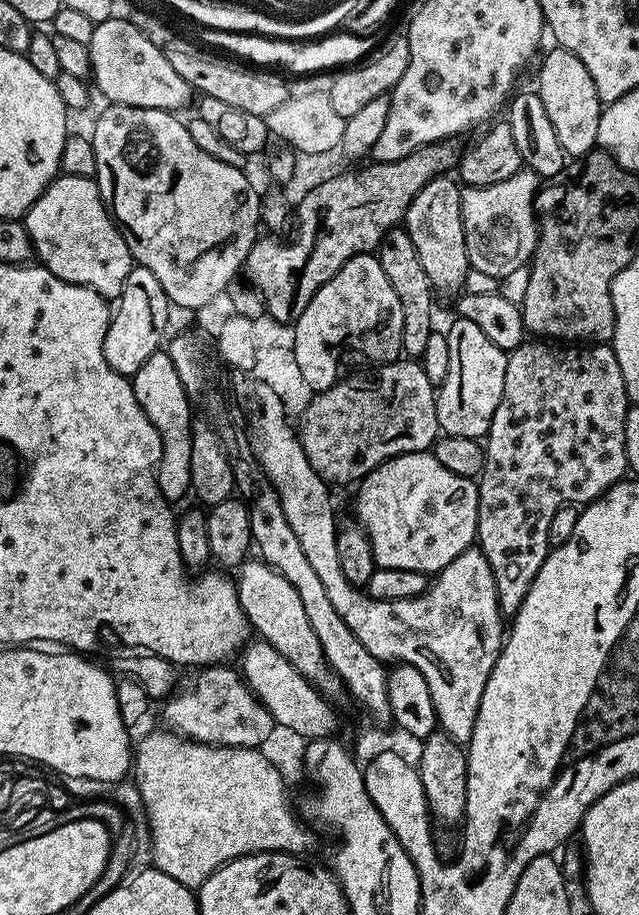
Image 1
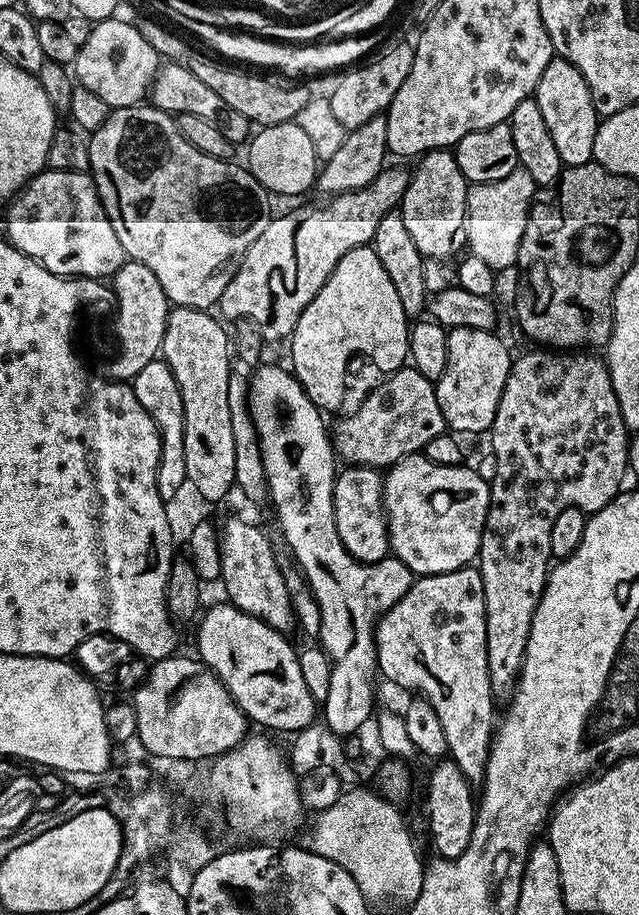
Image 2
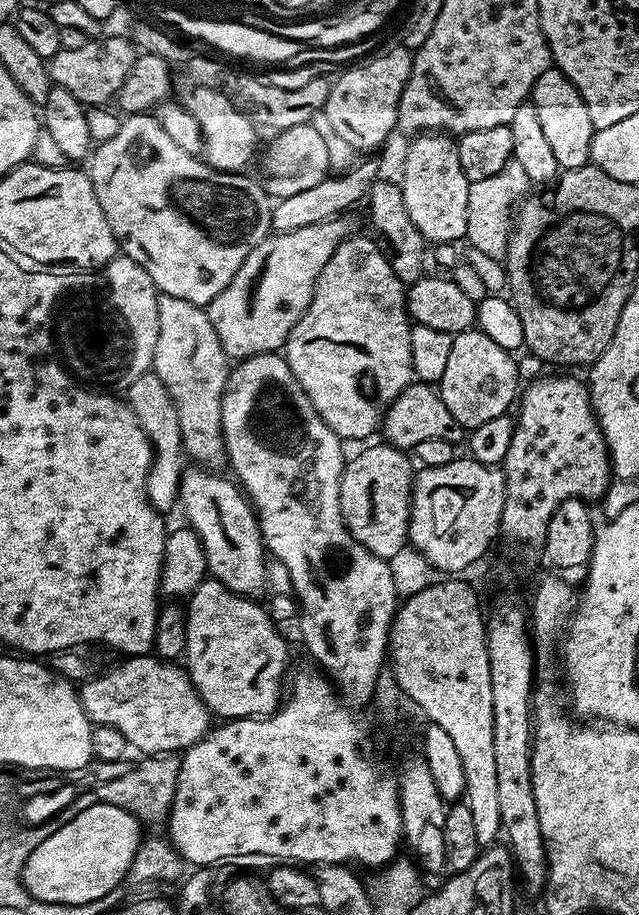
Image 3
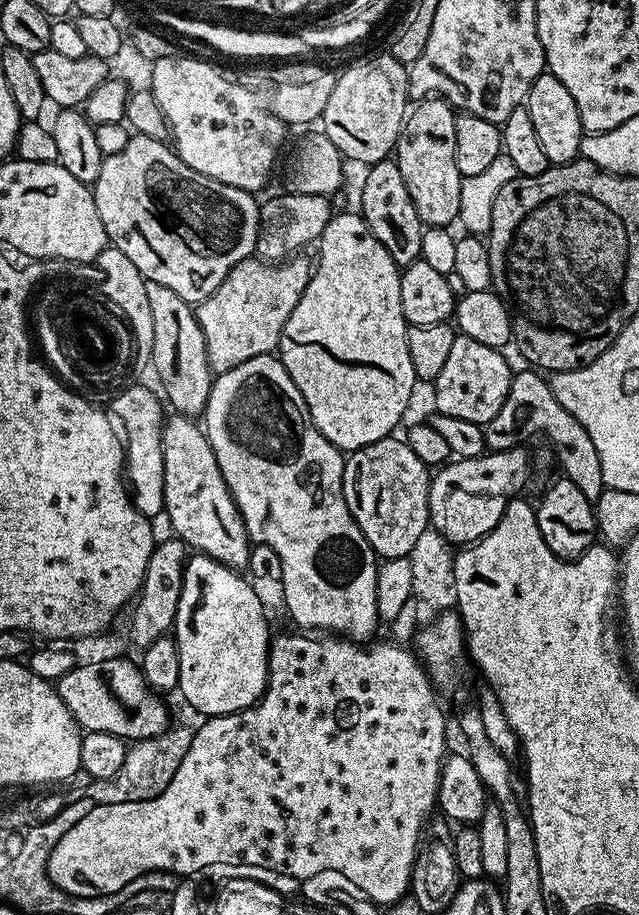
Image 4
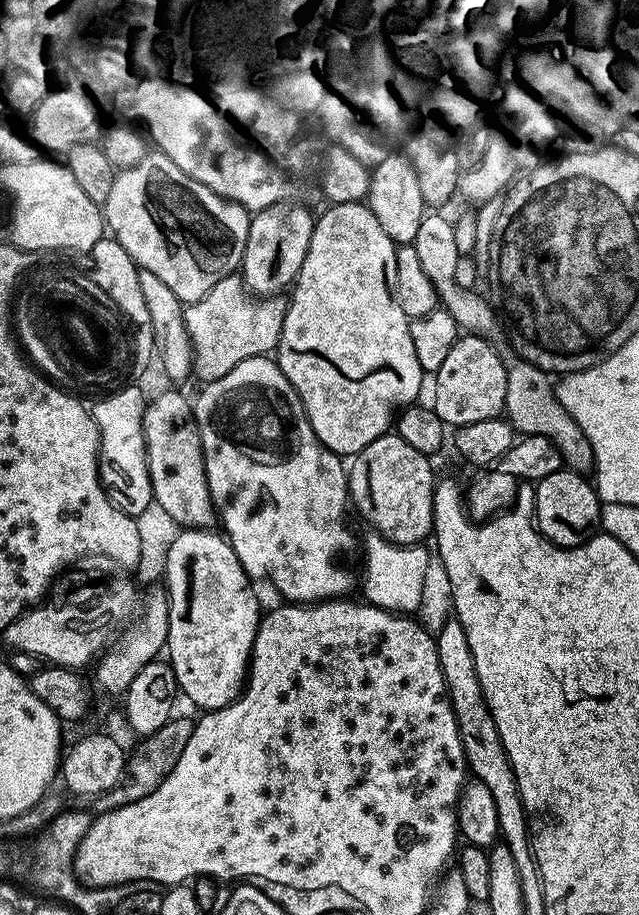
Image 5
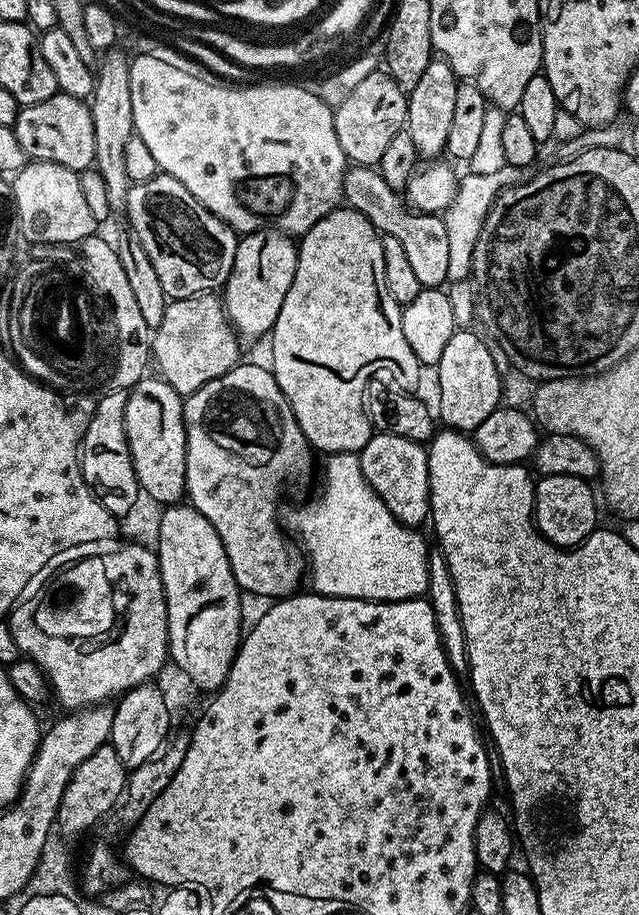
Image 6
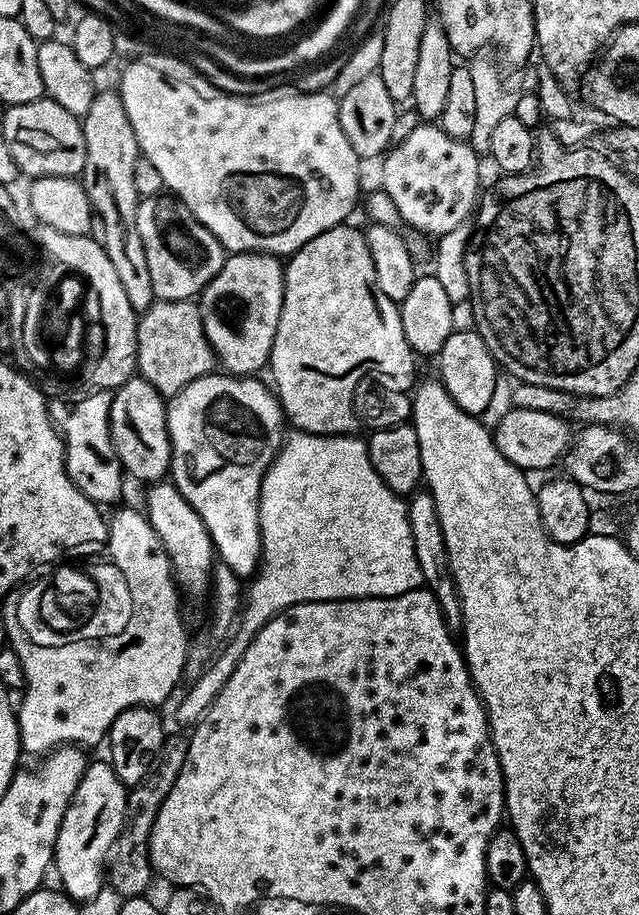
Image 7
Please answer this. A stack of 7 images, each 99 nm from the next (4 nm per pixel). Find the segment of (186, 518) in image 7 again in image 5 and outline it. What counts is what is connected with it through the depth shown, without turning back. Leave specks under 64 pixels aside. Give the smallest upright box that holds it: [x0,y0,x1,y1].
[162,527,262,710]

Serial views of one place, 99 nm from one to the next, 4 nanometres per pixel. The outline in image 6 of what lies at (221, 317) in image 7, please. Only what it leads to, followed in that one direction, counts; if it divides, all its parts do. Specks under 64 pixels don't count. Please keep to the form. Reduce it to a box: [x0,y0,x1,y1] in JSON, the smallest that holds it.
[222,226,297,338]

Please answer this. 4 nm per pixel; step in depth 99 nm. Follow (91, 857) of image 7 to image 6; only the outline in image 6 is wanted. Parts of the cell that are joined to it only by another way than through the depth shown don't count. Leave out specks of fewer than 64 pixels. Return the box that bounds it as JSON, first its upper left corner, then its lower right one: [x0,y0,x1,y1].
[56,743,125,838]

